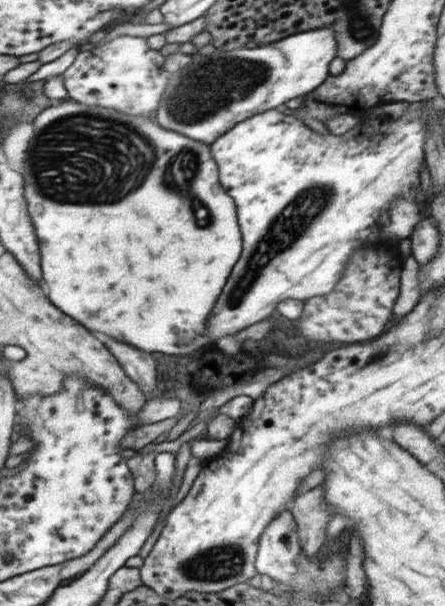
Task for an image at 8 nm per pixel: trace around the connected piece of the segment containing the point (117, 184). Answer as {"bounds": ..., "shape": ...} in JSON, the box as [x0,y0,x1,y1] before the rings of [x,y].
{"bounds":[22,99,242,357],"shape":[[[73,99],[63,101],[57,107],[45,109],[43,113],[37,115],[33,124],[34,136],[29,142],[30,146],[26,153],[22,174],[25,180],[24,194],[28,203],[28,214],[38,237],[40,264],[47,287],[47,299],[55,308],[71,317],[75,322],[79,319],[79,323],[83,323],[89,331],[99,331],[113,339],[127,341],[127,345],[133,345],[151,355],[154,354],[153,351],[176,357],[181,354],[191,354],[193,349],[187,349],[187,345],[193,345],[195,343],[193,339],[197,335],[204,335],[208,332],[207,320],[211,316],[211,310],[215,308],[215,301],[219,299],[219,293],[227,284],[229,275],[242,252],[241,231],[237,225],[234,199],[231,199],[231,196],[220,184],[218,165],[210,152],[210,144],[191,141],[180,133],[161,129],[159,125],[155,125],[147,119],[141,119],[141,117],[119,115],[119,111],[107,111],[107,109],[87,109],[79,103],[75,103]]]}

